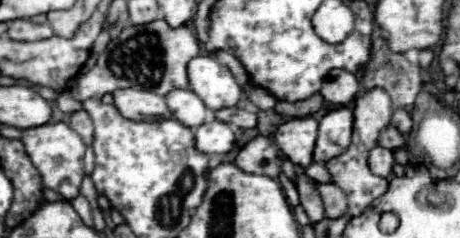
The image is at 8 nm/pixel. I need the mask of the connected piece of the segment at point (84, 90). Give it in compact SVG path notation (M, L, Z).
M158 19L154 23L146 23L142 27L138 25L126 25L120 35L116 39L112 39L108 43L108 47L98 55L98 61L96 65L78 77L78 83L76 87L72 89L72 97L78 99L78 101L86 101L86 99L100 99L102 95L106 93L114 93L116 89L126 89L126 87L132 87L132 89L146 89L146 91L152 91L156 95L166 95L168 91L172 89L184 89L188 87L188 75L186 75L186 65L192 57L196 57L200 51L198 47L198 39L194 35L194 31L188 27L188 25L182 25L182 27L170 27L166 21Z

